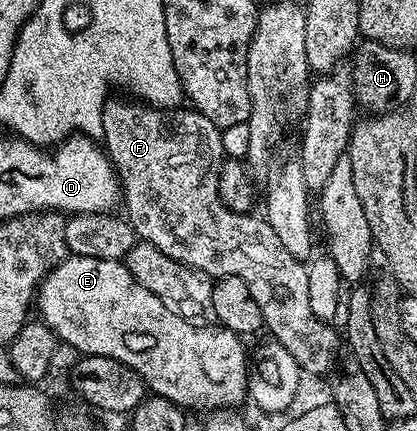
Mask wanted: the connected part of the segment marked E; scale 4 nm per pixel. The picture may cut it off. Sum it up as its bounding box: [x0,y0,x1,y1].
[36,255,248,414]

